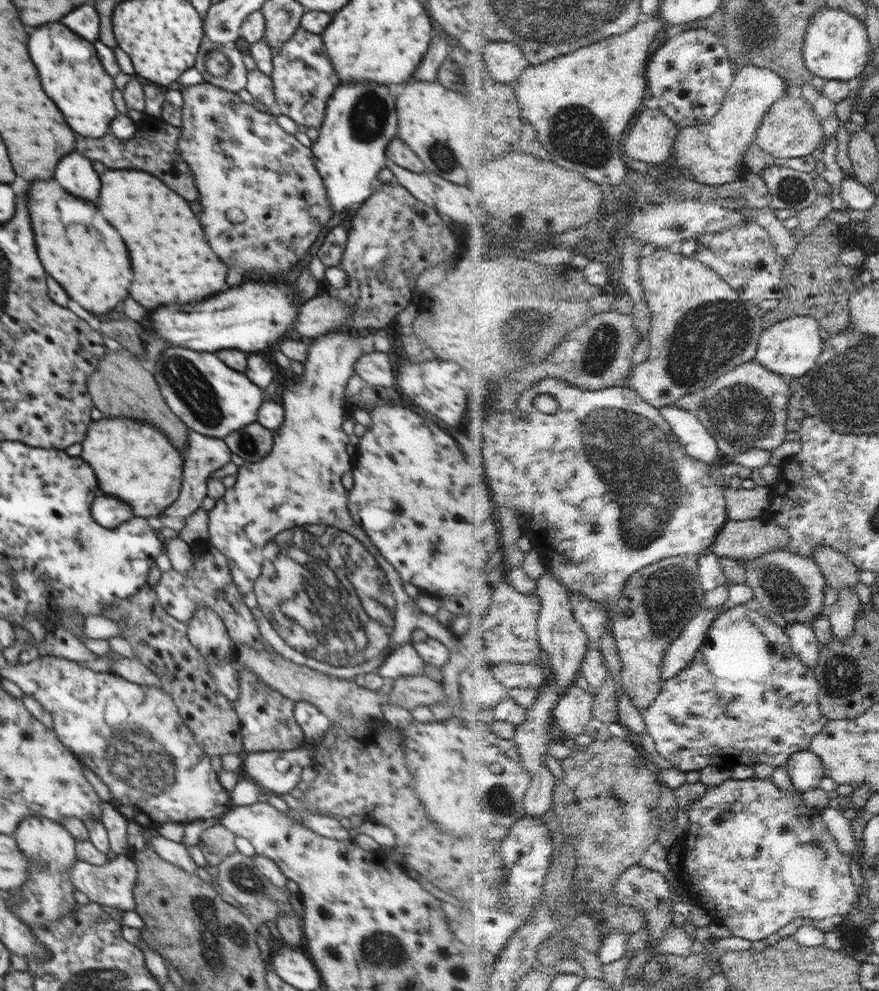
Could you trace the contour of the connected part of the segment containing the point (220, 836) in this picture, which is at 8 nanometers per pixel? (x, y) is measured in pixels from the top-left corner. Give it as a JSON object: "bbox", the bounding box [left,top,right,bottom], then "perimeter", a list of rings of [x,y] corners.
{"bbox":[198,823,237,862],"perimeter":[[[218,823],[202,832],[198,846],[208,856],[208,860],[216,858],[218,862],[222,862],[237,851],[234,838],[235,835],[230,830]]]}

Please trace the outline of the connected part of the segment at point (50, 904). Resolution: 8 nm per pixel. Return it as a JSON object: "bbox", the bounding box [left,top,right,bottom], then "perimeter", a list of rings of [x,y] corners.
{"bbox":[1,816,79,924],"perimeter":[[[29,816],[28,818],[25,818],[21,821],[21,823],[18,825],[18,828],[16,828],[16,831],[14,832],[13,838],[17,842],[18,848],[20,849],[20,852],[27,856],[27,859],[29,862],[31,862],[31,865],[29,866],[29,877],[28,880],[18,888],[13,889],[6,889],[4,892],[1,892],[5,903],[8,905],[8,908],[25,924],[47,924],[48,922],[55,922],[55,920],[60,920],[63,916],[67,916],[68,914],[71,914],[71,912],[75,912],[77,910],[77,906],[79,906],[79,903],[74,899],[74,891],[77,889],[70,880],[70,873],[69,868],[73,866],[73,864],[77,861],[77,856],[75,853],[75,844],[77,841],[66,831],[66,828],[58,823],[54,822],[53,820],[50,820],[49,818],[44,818],[43,816]]]}

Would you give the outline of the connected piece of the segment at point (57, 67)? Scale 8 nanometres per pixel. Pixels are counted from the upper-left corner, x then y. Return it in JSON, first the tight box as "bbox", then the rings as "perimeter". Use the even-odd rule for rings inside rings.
{"bbox":[28,22,118,138],"perimeter":[[[52,22],[52,24],[42,24],[40,28],[36,28],[30,34],[28,52],[38,68],[44,92],[60,108],[60,112],[64,114],[70,128],[76,134],[90,136],[90,138],[108,134],[108,130],[110,130],[108,126],[114,116],[118,114],[118,110],[112,102],[112,90],[116,86],[114,86],[114,80],[102,68],[94,46],[90,42],[82,40],[78,34],[70,32],[64,24]],[[60,40],[78,40],[76,42],[78,50],[72,52],[66,48],[66,52],[64,52],[62,50],[64,42],[60,42]]]}

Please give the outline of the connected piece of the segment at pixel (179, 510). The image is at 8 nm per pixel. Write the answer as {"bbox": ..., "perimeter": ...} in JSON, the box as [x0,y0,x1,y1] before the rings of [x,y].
{"bbox":[159,429,231,531],"perimeter":[[[189,429],[187,436],[187,449],[184,450],[183,479],[182,488],[178,498],[159,514],[164,528],[171,528],[179,531],[184,528],[187,518],[198,510],[202,504],[202,500],[207,496],[207,484],[209,476],[225,464],[230,462],[231,450],[223,439],[207,437],[202,434],[196,434]]]}

